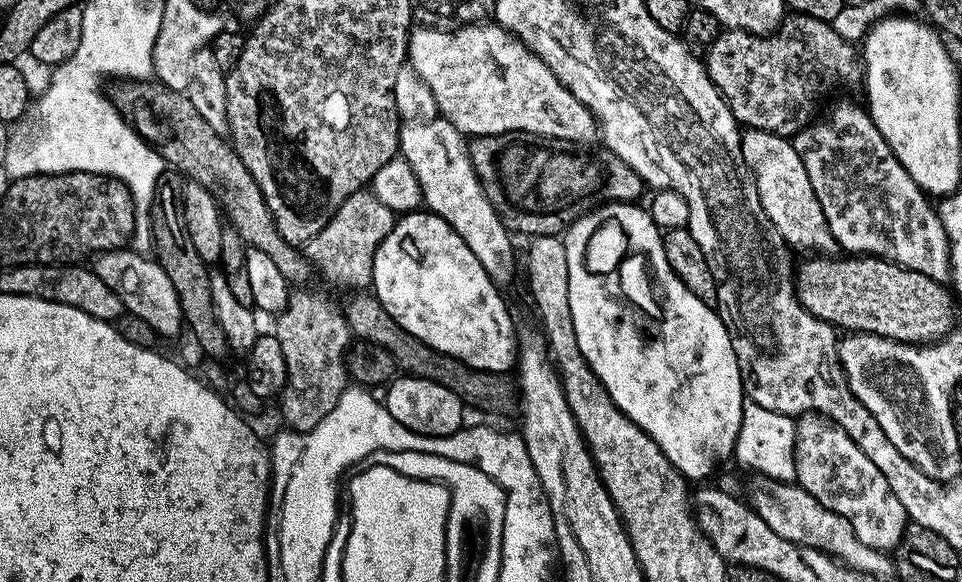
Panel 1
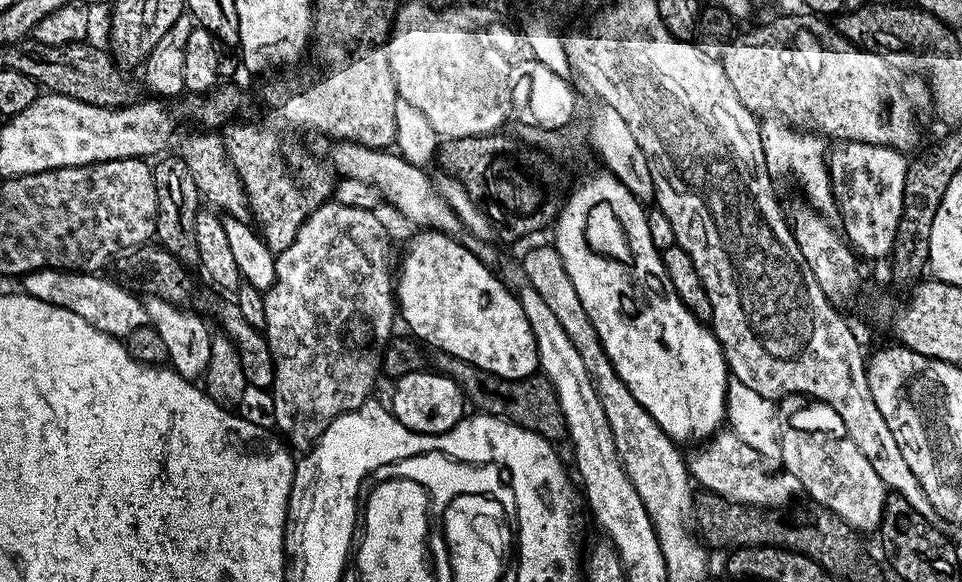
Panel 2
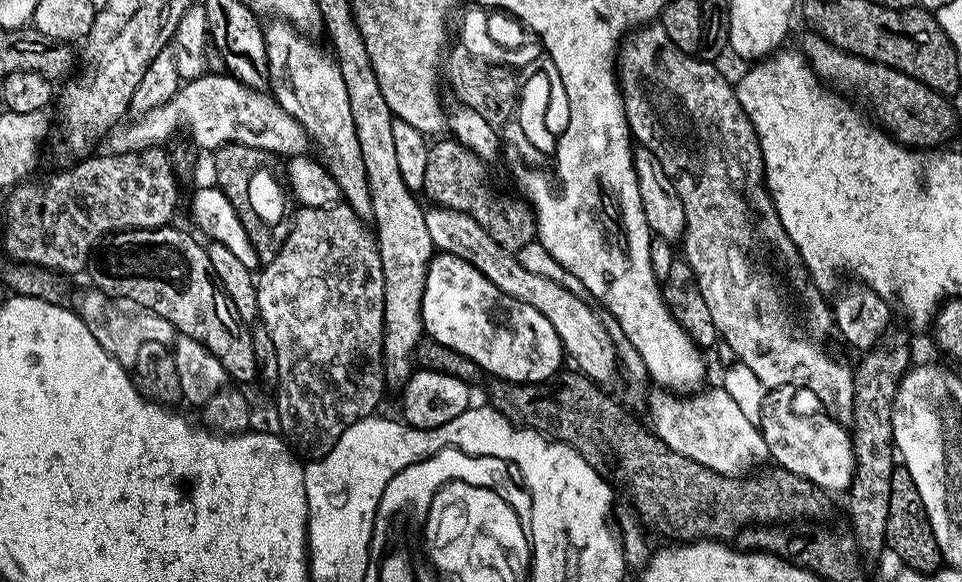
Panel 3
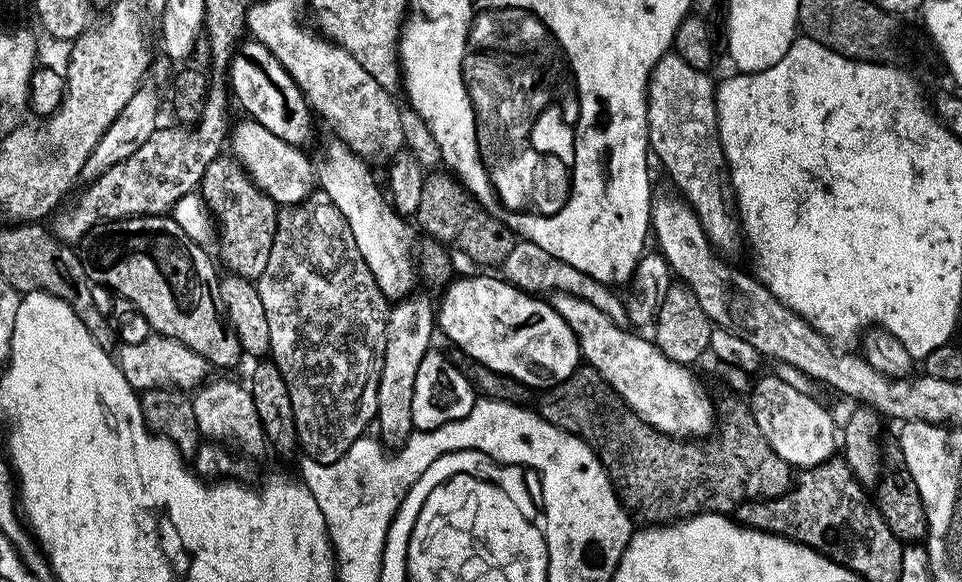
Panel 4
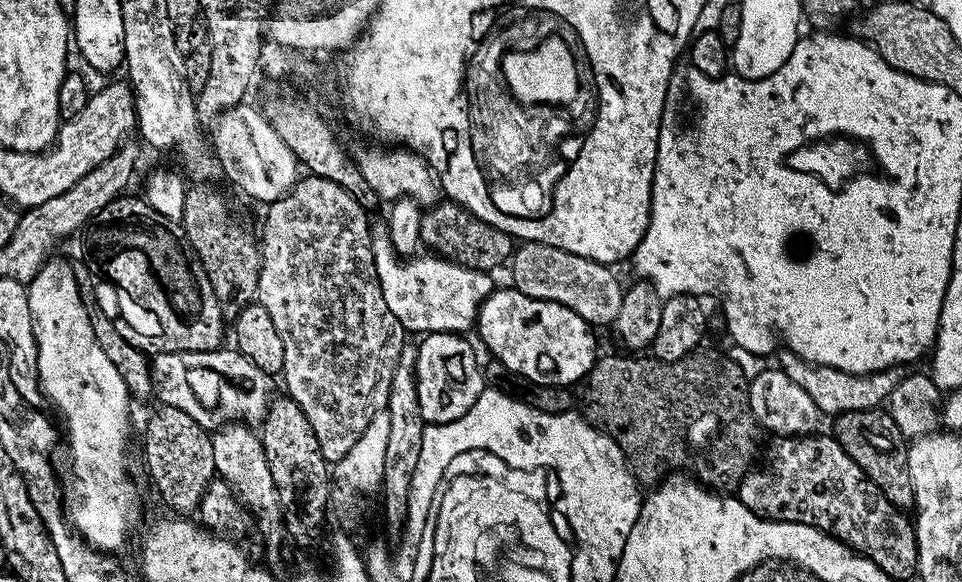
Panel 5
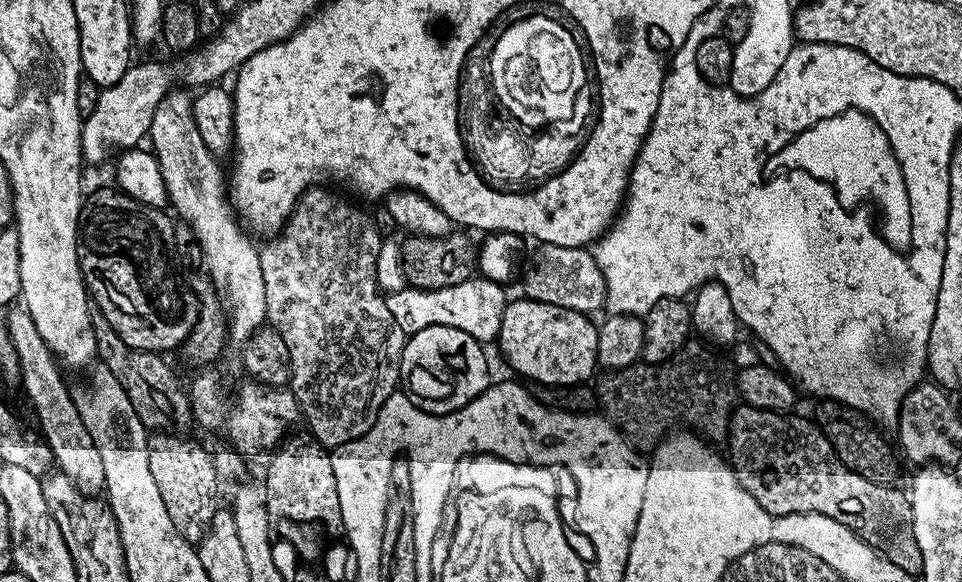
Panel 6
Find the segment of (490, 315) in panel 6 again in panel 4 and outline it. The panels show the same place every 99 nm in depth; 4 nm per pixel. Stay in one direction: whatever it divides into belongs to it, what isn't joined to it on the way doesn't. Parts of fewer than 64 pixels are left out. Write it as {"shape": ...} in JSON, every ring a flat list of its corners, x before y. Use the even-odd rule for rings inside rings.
{"shape":[[333,139,333,144,324,148,324,157,314,164,314,176,323,195,350,222,350,231,354,234,354,242,358,242,358,250,362,250,362,258,366,258,366,266,370,266,370,274,378,282,382,294,389,301,396,302,409,295,412,284,412,232,405,217,393,208,385,189,376,185,376,176,368,169,369,161,349,148,343,140]]}

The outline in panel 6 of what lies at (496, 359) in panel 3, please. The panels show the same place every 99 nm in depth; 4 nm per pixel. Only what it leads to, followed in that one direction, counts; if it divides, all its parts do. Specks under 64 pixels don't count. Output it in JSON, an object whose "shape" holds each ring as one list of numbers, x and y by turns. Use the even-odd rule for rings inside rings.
{"shape":[[527,298,513,299,504,308,498,345,504,351,508,364,520,377,537,384,583,384,592,371,597,371,596,351,598,350,597,325,591,324,589,317,582,312,566,310,562,306,550,306]]}

